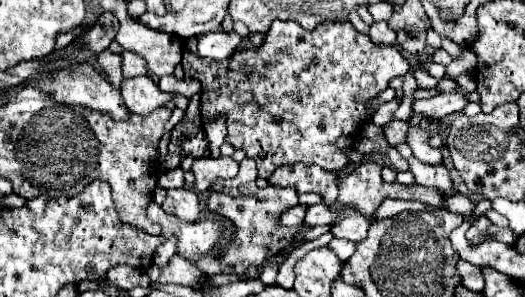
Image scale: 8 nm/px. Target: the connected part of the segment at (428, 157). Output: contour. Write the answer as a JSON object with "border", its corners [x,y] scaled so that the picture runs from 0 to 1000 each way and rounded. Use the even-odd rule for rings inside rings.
{"border":[[[834,397],[819,404],[819,424],[815,424],[811,438],[804,438],[800,424],[785,424],[785,418],[777,411],[773,485],[781,492],[785,519],[789,519],[796,539],[804,539],[808,552],[823,552],[823,559],[842,552],[842,512],[830,505],[830,498],[823,498],[823,492],[815,485],[819,458],[827,458],[827,451],[834,444],[834,424],[838,424],[838,404],[834,404]]]}

